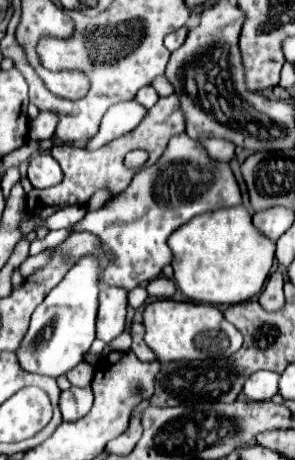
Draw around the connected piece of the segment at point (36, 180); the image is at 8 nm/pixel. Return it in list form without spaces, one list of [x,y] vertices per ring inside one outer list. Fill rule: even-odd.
[[[50,152],[38,154],[30,160],[28,166],[28,180],[34,188],[48,188],[48,186],[56,186],[62,180],[62,168],[58,166],[58,162],[50,156]]]

